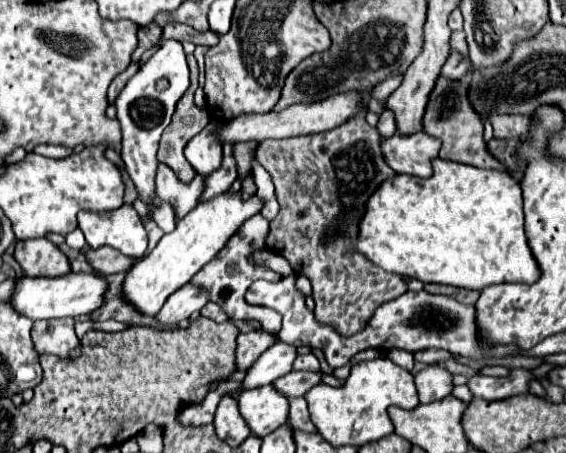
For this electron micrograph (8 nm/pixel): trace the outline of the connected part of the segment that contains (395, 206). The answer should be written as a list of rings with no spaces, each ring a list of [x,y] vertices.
[[[433,160],[433,176],[431,178],[417,178],[417,176],[407,176],[407,174],[397,174],[393,178],[389,178],[387,182],[383,182],[375,194],[369,198],[367,202],[367,212],[359,224],[359,252],[363,252],[373,264],[377,264],[379,268],[393,272],[393,274],[401,274],[401,276],[409,276],[415,280],[421,280],[423,284],[447,284],[447,286],[455,286],[455,288],[467,288],[467,290],[483,290],[485,286],[491,284],[503,284],[503,282],[525,282],[525,284],[533,284],[539,280],[541,270],[537,266],[537,260],[527,244],[527,236],[525,236],[525,228],[523,228],[523,198],[521,198],[521,184],[511,178],[507,172],[499,172],[499,170],[481,170],[481,168],[471,168],[467,164],[459,164],[459,162],[451,162],[451,160]]]

